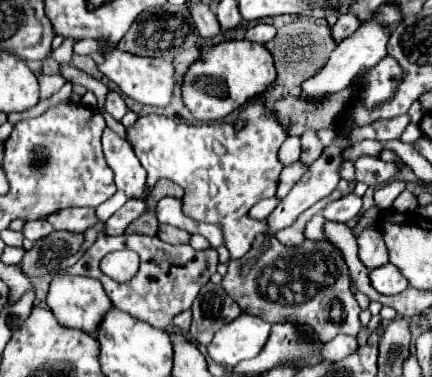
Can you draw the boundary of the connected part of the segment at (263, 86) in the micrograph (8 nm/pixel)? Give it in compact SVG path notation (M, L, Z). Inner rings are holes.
M246 39L224 41L202 53L202 57L192 63L182 83L182 95L186 107L198 121L222 121L226 115L240 109L246 101L254 99L254 95L260 97L274 79L276 67L272 55L264 45L256 45Z

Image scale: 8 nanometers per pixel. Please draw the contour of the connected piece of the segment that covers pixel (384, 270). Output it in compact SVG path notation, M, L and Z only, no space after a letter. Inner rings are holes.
M392 263L372 269L370 281L372 281L372 287L382 295L398 295L408 287L406 277Z

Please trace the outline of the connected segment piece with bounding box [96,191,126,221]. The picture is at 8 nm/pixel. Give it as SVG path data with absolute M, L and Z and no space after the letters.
M114 193L108 201L104 201L100 207L96 207L96 217L98 217L98 221L106 221L108 217L112 217L122 205L126 203L126 197L124 197L124 193Z

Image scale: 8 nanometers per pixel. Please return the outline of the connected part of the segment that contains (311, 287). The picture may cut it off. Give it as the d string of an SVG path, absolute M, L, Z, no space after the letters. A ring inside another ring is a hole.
M258 235L252 241L252 249L246 259L228 263L228 273L222 279L222 287L244 313L258 315L270 323L300 319L314 327L324 343L338 333L358 335L360 331L360 305L350 291L348 265L344 263L342 253L328 239L304 239L298 247L286 247L276 237L268 241L268 237ZM248 259L256 259L256 265L252 265L248 275L240 275L240 269Z

